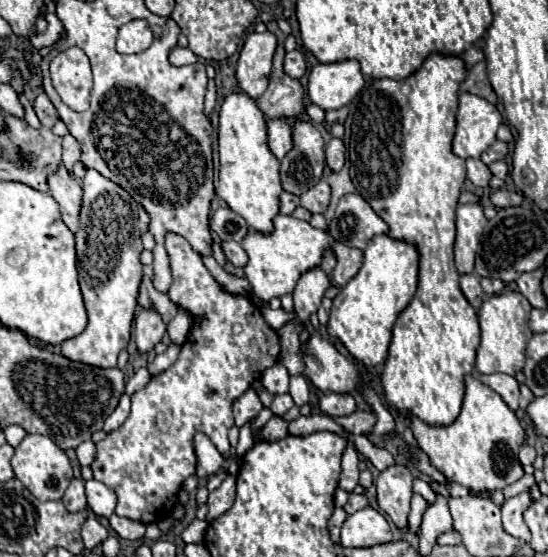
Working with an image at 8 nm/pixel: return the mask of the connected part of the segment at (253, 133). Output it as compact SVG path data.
M231 92L225 96L219 110L219 190L217 196L223 198L233 212L245 218L247 226L259 232L273 230L273 216L277 212L291 214L299 206L299 196L287 194L279 182L279 160L271 154L267 146L267 122L257 102L245 92Z

